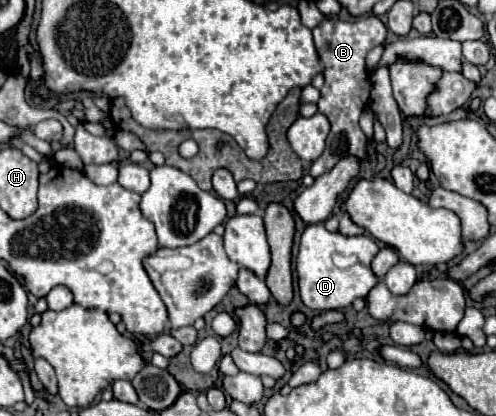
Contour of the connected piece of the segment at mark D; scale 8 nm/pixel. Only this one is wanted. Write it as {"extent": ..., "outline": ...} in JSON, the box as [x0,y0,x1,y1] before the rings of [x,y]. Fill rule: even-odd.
{"extent":[295,224,379,312],"outline":[[[323,224],[307,226],[299,242],[299,254],[297,254],[297,266],[295,266],[297,278],[299,278],[299,296],[303,304],[311,310],[325,312],[325,310],[339,310],[339,308],[351,306],[355,298],[365,298],[367,292],[379,280],[371,272],[371,258],[377,252],[379,252],[377,242],[367,234],[347,238],[347,236],[341,236],[339,232],[327,232]],[[349,254],[355,254],[357,258]]]}

